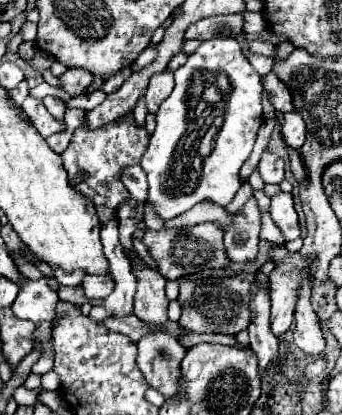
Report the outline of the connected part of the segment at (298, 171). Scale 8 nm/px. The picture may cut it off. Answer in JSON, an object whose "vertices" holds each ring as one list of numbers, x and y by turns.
{"vertices":[[288,150,288,154,290,154,290,164,292,164,292,174,294,174,294,178,296,180,304,180,306,178,306,174,304,174,304,166,302,166,302,162,300,162,300,158,298,158,298,150]]}

